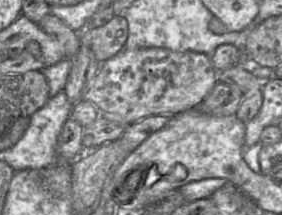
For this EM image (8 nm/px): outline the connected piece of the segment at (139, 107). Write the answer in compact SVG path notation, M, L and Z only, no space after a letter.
M157 47L122 49L101 63L81 99L92 102L107 119L123 125L151 115L176 116L198 107L216 84L211 55Z

